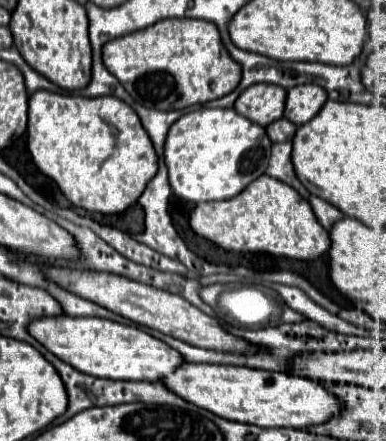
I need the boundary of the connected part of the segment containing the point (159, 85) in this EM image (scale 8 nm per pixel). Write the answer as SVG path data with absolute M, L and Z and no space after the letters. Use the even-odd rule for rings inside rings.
M169 18L145 30L137 30L127 36L115 38L107 42L107 46L103 48L103 64L125 86L125 90L131 94L135 102L155 110L185 110L193 104L205 104L209 100L217 100L233 92L241 82L241 66L229 56L227 48L221 42L217 26L207 20Z

